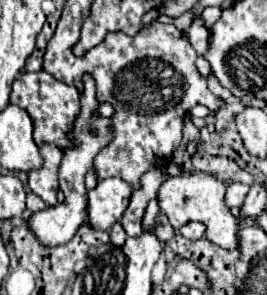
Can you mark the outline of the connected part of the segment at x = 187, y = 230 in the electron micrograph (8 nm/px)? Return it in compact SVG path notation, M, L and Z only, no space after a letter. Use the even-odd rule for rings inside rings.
M189 222L189 224L185 224L181 228L181 234L185 238L189 238L189 240L199 240L199 238L205 236L205 224L201 224L201 222Z

